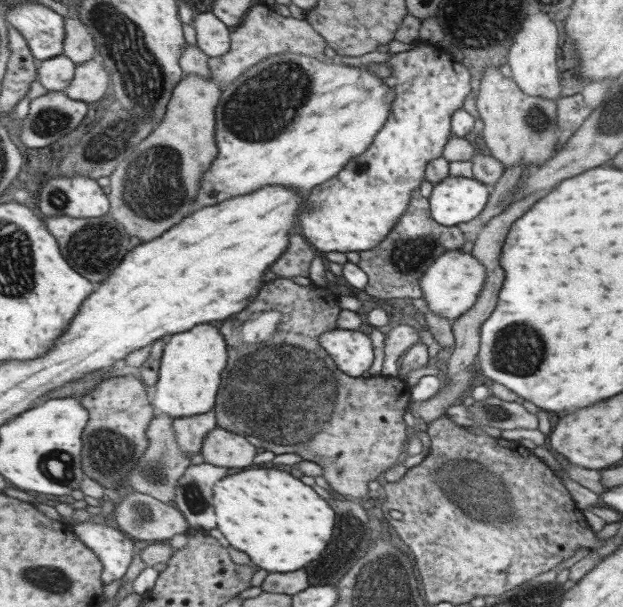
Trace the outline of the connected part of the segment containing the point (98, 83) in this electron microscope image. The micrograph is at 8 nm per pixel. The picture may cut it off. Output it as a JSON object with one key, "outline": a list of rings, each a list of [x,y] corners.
{"outline":[[[96,60],[77,63],[77,73],[65,93],[74,100],[96,102],[106,92],[110,78],[108,69],[100,66]]]}

